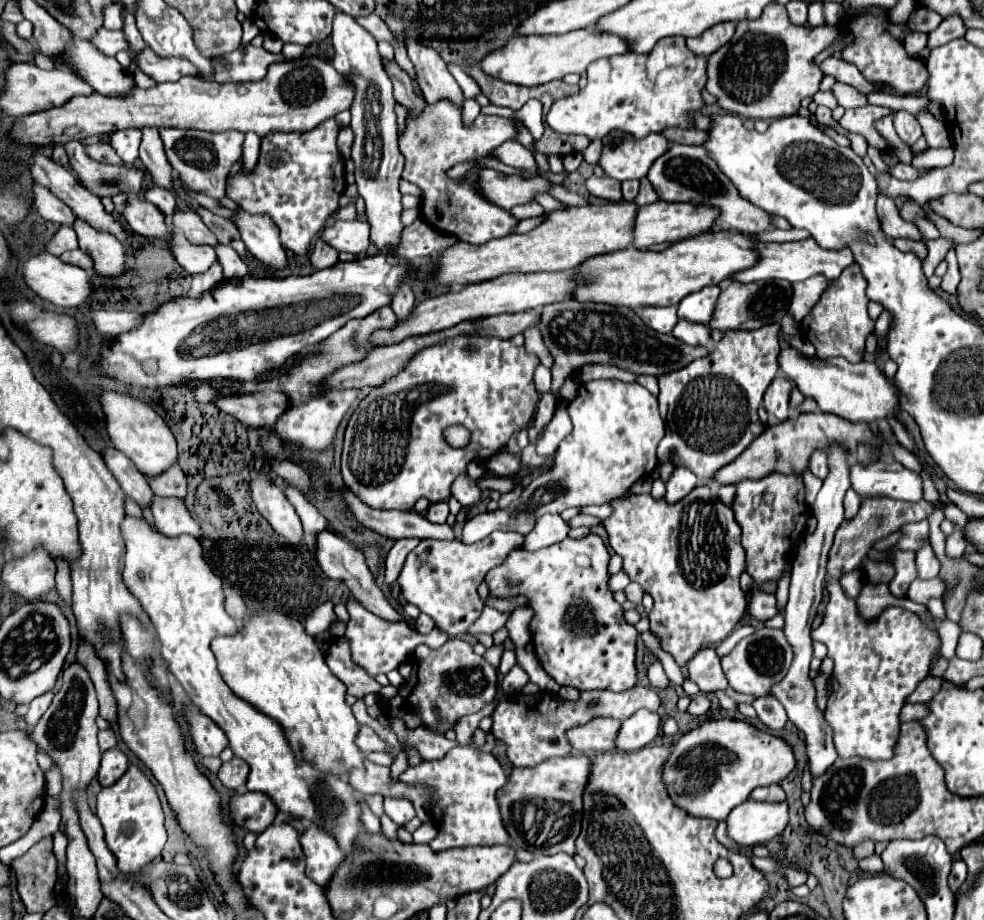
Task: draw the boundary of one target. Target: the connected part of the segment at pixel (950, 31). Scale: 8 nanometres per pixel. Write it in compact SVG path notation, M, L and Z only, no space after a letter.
M948 16L942 20L942 24L930 32L930 48L936 48L936 46L942 46L942 44L948 44L950 40L954 38L962 38L966 34L966 26L962 24L962 18L960 16Z

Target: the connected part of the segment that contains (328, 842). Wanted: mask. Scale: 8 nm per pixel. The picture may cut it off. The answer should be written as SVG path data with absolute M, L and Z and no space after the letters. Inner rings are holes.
M310 826L302 834L300 842L306 854L306 876L318 886L326 888L326 882L332 880L338 864L344 860L342 850L338 848L336 840L318 826Z

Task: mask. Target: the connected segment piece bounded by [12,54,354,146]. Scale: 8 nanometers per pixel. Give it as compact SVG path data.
M316 54L312 56L300 56L292 62L282 64L270 64L270 72L250 84L218 84L216 80L200 80L196 76L184 76L178 82L164 82L156 84L154 88L140 90L134 88L126 96L102 96L98 92L92 92L90 96L74 96L70 102L66 102L60 108L36 112L30 116L20 118L12 128L12 138L30 146L46 146L46 144L64 144L70 140L82 140L88 136L106 136L116 130L126 128L194 128L194 130L208 130L208 132L226 132L226 130L238 130L238 132L256 132L260 138L266 136L272 130L278 132L308 132L310 128L316 128L320 122L334 118L342 110L350 110L354 102L354 86L334 70L330 60L324 60Z

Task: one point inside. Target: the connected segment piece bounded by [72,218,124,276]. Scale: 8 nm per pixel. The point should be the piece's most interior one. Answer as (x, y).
(106, 251)

